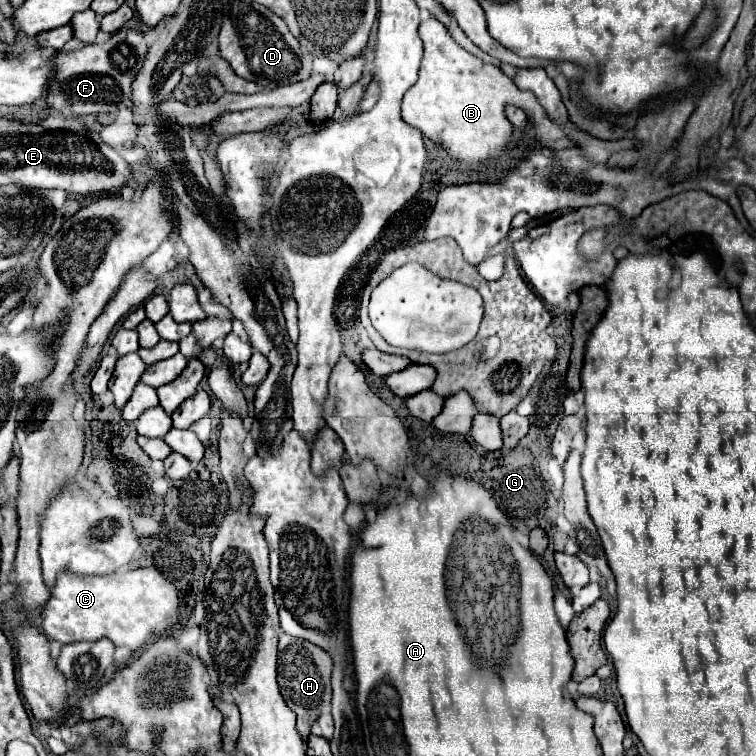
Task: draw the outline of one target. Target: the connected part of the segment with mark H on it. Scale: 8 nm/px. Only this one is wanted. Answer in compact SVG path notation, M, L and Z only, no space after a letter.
M280 634L278 644L278 686L288 708L296 714L296 730L300 736L308 736L312 724L320 718L322 710L330 704L332 688L330 688L330 672L332 672L332 658L326 650L316 644L302 644L288 634Z

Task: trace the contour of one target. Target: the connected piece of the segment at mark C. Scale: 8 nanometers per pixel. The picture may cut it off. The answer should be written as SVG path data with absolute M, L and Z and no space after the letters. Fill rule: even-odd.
M156 568L84 578L62 572L52 588L52 598L44 606L40 630L62 644L110 638L114 646L138 650L152 644L178 622L178 606L180 598L176 586Z

